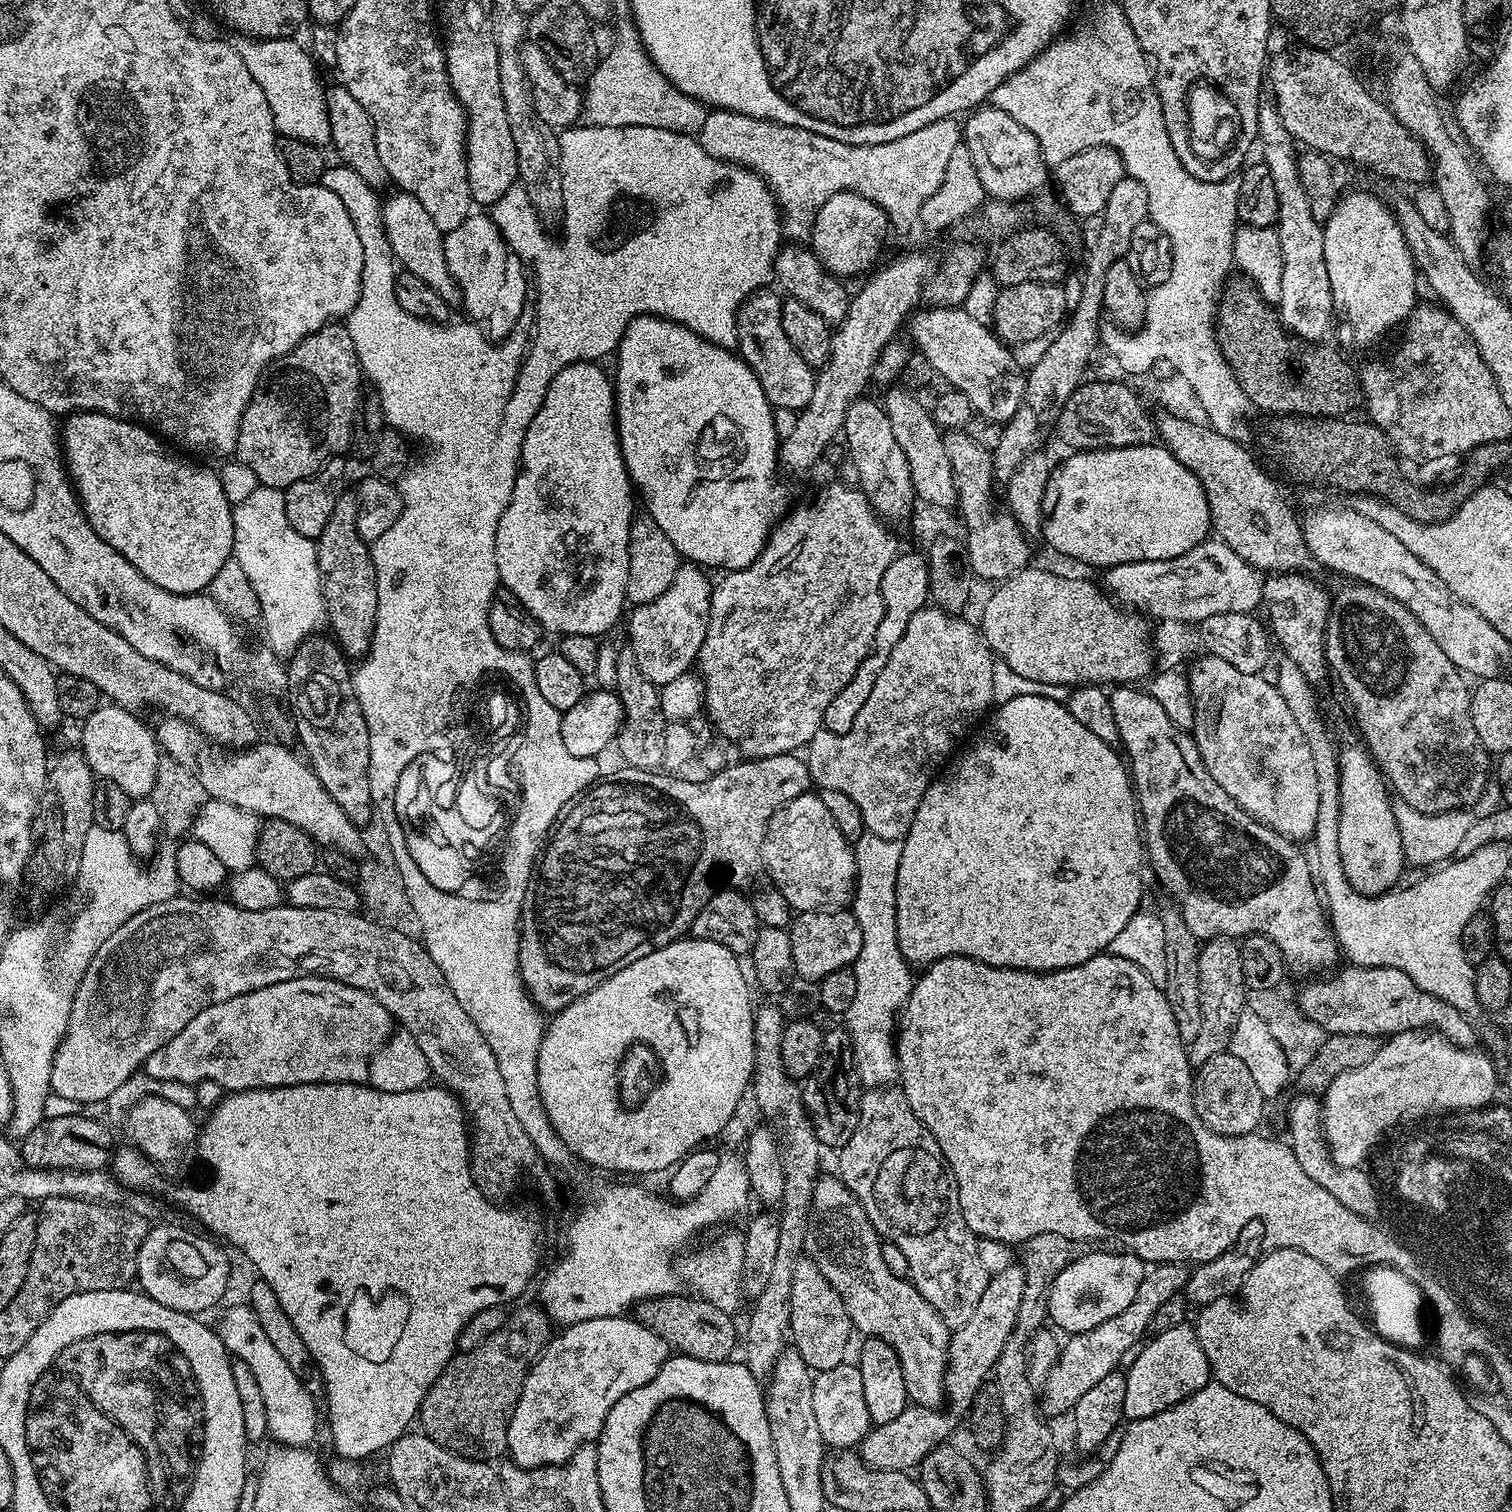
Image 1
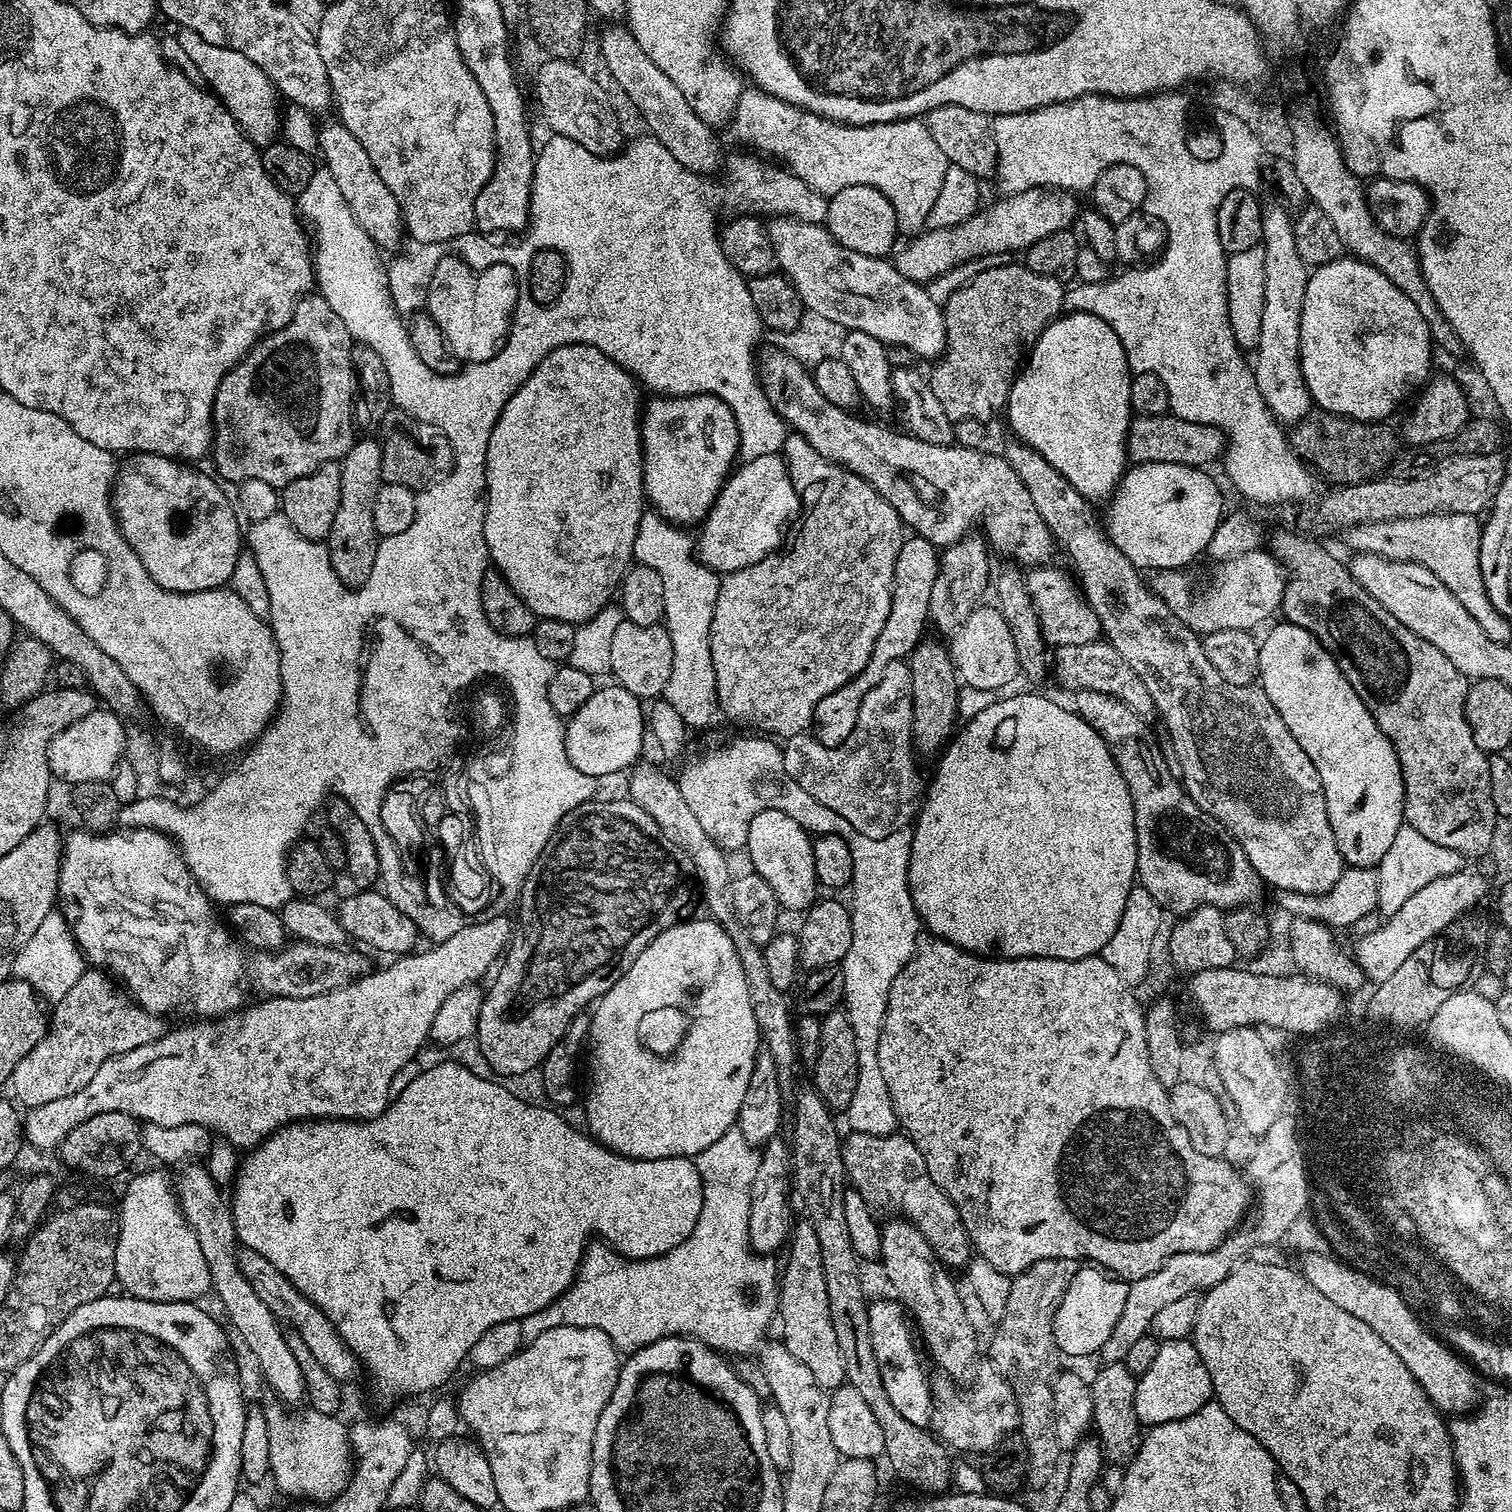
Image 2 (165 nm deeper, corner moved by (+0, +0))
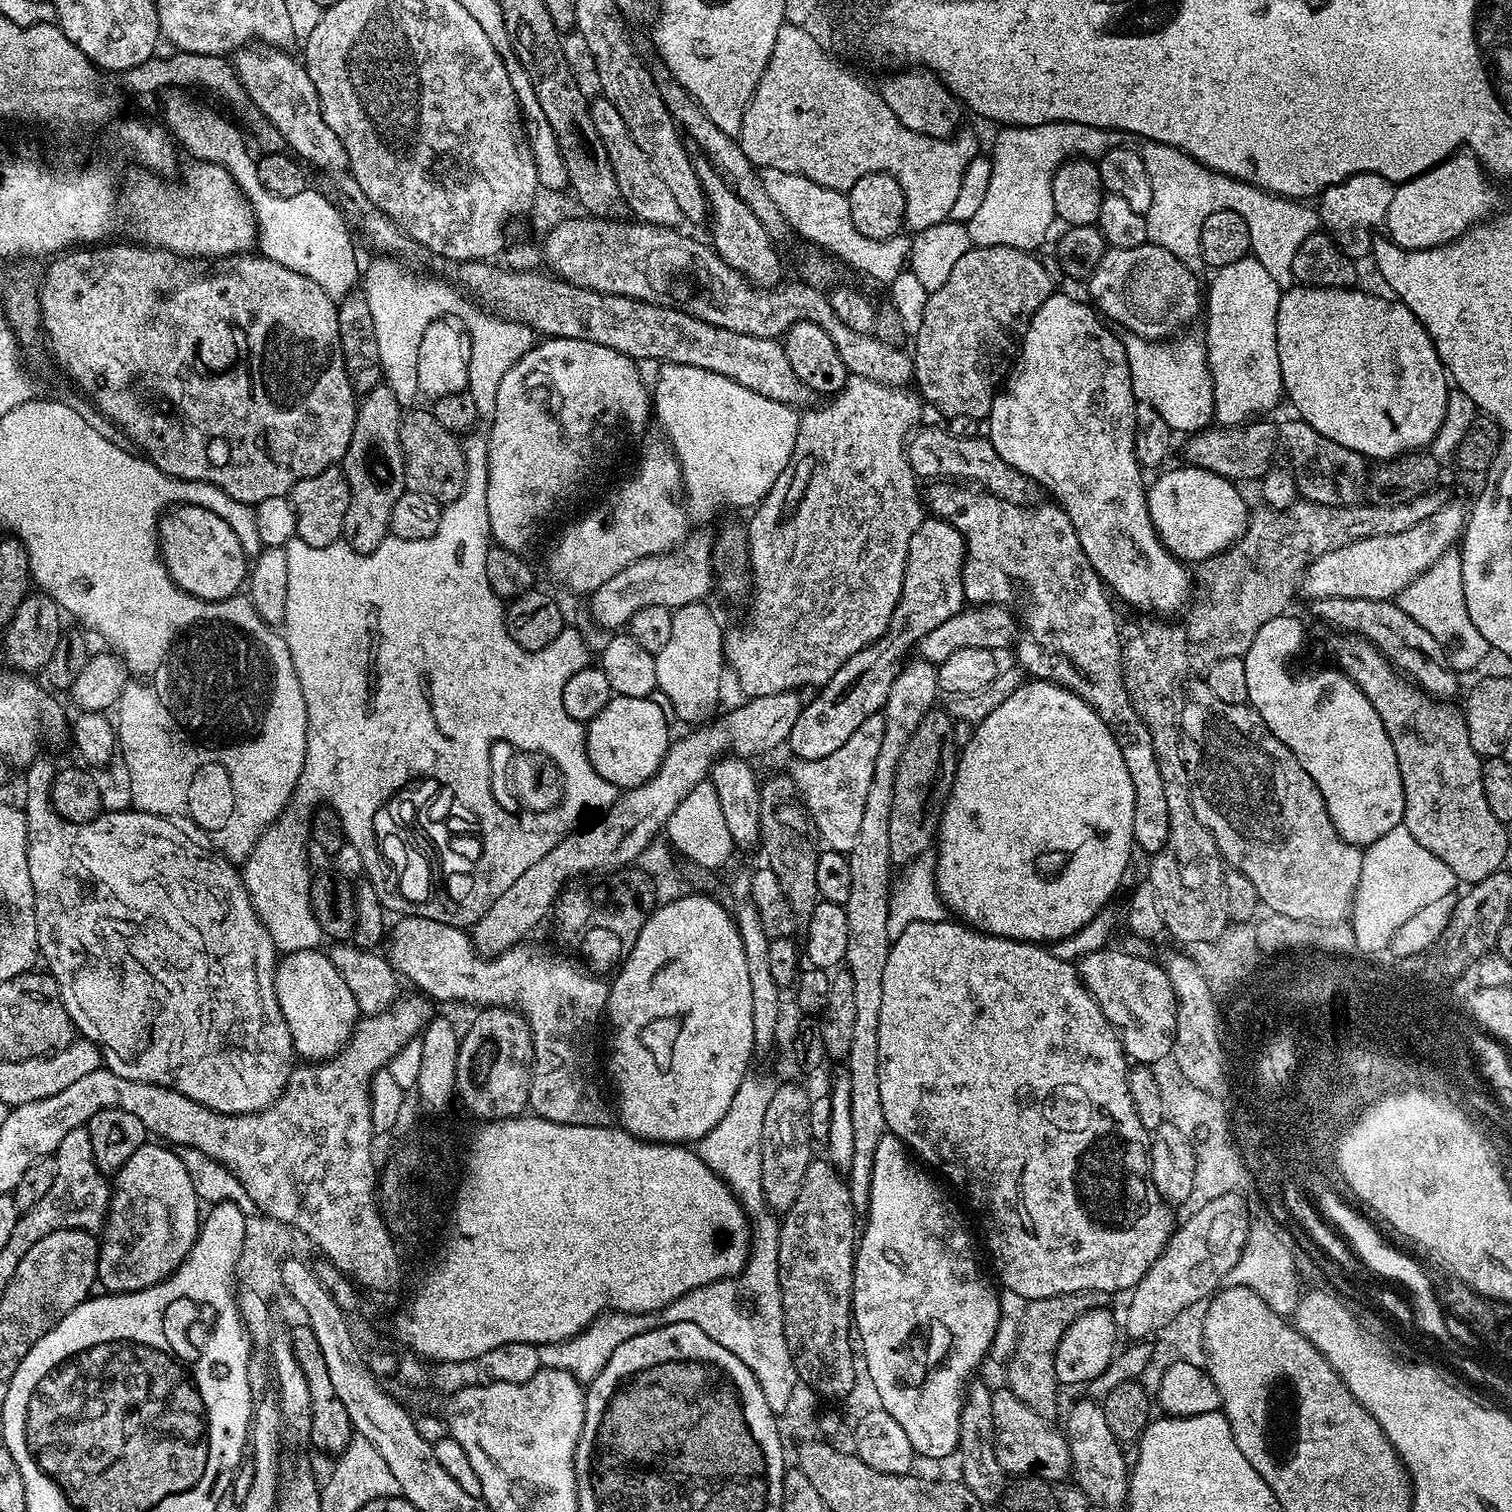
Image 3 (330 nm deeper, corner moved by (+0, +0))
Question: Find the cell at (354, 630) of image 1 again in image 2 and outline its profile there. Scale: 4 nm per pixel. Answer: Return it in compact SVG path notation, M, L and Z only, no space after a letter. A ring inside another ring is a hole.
M357 439L352 449L339 461L342 474L342 498L338 498L338 514L334 514L334 526L330 526L330 534L326 541L330 554L330 566L334 566L334 574L350 588L357 589L370 578L370 570L374 570L376 545L378 537L374 530L374 498L378 498L378 490L382 483L382 450L379 439Z

